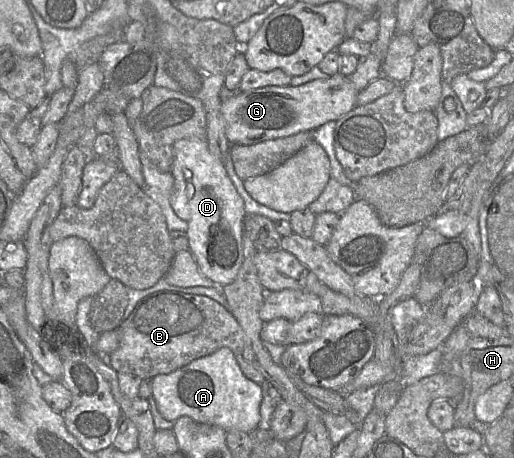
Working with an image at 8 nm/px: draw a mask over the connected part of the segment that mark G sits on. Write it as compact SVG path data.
M341 73L298 86L265 86L237 91L221 104L226 136L231 145L252 145L303 131L313 131L329 121L338 120L355 108L358 94L359 91L350 78Z

